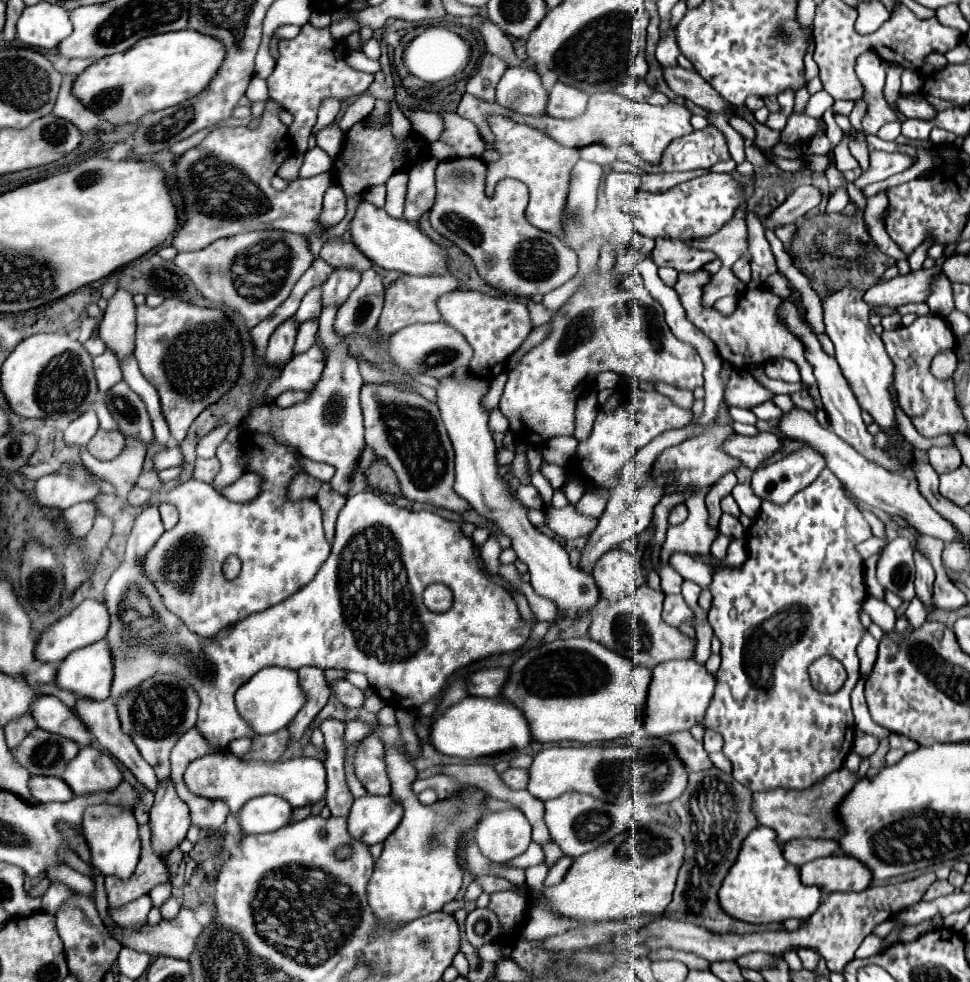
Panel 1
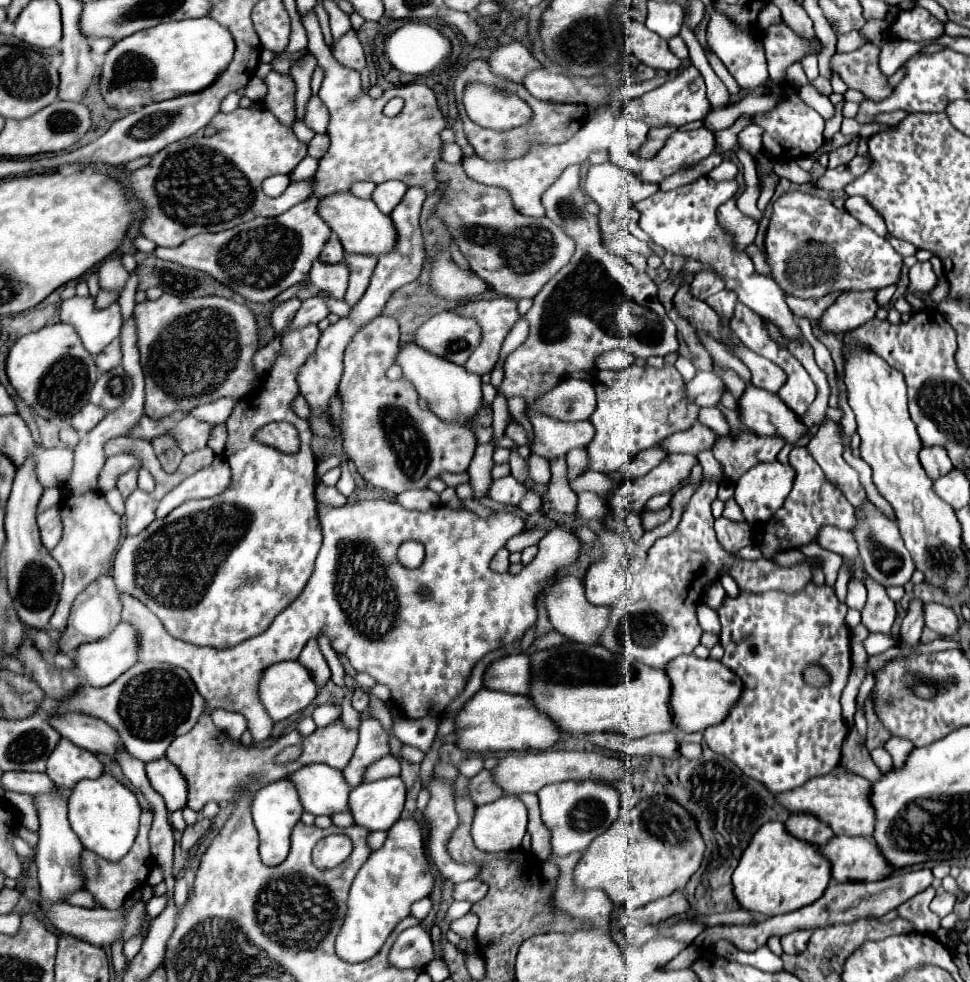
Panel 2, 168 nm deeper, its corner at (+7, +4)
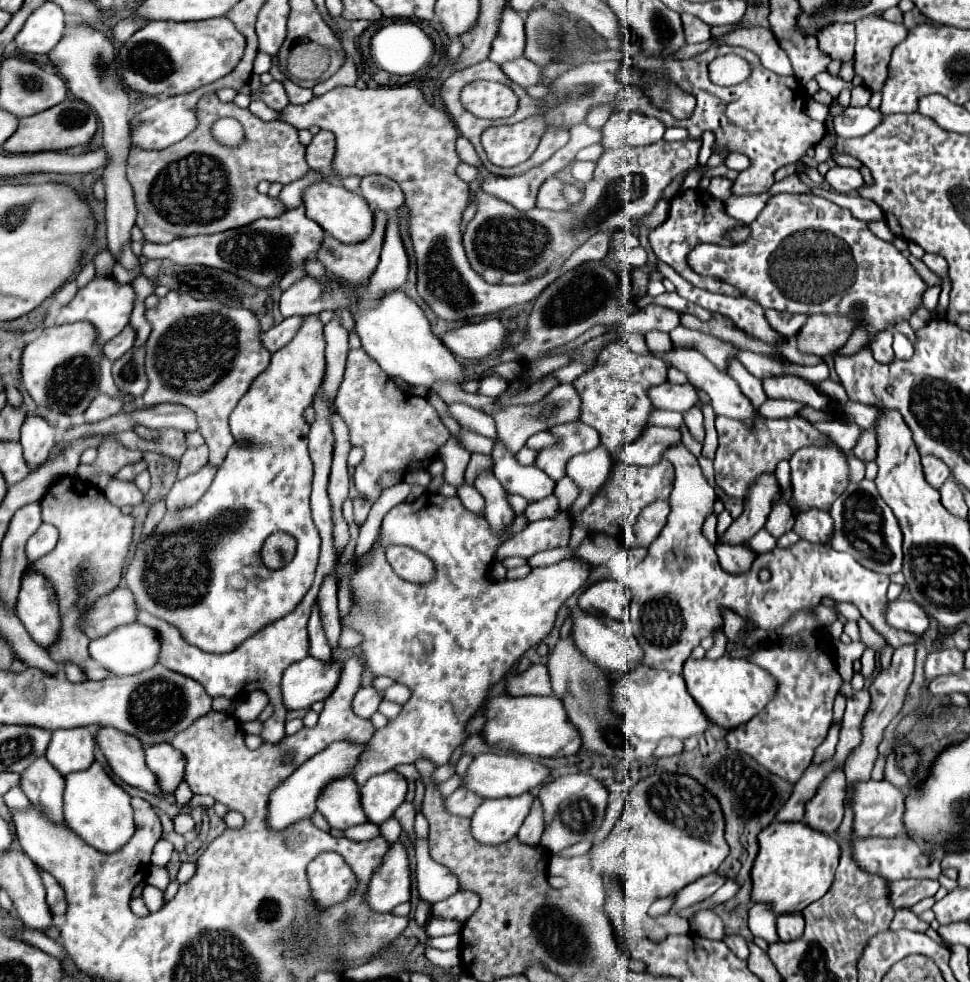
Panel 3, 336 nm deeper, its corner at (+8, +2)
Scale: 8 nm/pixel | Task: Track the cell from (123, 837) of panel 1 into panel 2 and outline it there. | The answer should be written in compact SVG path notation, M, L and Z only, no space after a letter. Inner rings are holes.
M103 773L97 779L83 779L77 787L71 789L69 797L69 823L77 833L85 849L99 853L107 861L119 861L131 849L137 829L139 829L139 813L141 807L137 797L121 785L109 773Z

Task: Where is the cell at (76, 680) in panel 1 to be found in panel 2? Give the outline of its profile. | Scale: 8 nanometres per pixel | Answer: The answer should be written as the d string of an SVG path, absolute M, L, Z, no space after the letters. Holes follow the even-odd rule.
M121 623L117 625L117 629L101 639L101 641L93 641L93 643L85 643L77 649L77 675L83 677L83 681L87 681L87 685L93 687L105 687L111 685L119 675L123 675L127 669L131 669L137 663L137 653L139 653L139 633L135 627L131 627L129 623Z

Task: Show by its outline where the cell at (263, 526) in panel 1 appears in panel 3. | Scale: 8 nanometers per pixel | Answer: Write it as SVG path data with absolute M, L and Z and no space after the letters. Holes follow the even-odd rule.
M308 315L296 337L286 347L272 353L268 369L250 385L248 393L230 415L230 431L234 439L250 439L252 447L232 445L204 497L188 509L166 513L156 525L156 531L136 545L134 559L124 571L126 587L132 591L140 611L148 611L154 617L176 625L184 641L206 653L234 651L244 639L260 631L260 627L266 627L296 609L314 581L320 535L308 503L314 471L308 455L308 423L302 413L312 405L314 393L322 385L326 373L322 327L324 325L316 315ZM274 531L284 531L298 541L294 559L276 571L260 561L262 543Z

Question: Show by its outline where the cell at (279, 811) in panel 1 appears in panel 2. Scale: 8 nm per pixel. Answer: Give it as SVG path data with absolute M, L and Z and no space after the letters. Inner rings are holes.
M279 779L257 791L253 799L253 821L259 831L259 841L261 841L259 851L261 851L261 861L265 865L279 865L285 861L289 853L289 835L293 827L299 823L301 815L303 815L303 805L299 801L295 785L289 779Z

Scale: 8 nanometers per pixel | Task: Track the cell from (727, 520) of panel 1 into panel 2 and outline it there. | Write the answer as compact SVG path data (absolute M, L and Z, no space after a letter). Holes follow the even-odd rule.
M725 517L715 521L715 533L717 533L717 541L721 543L721 547L729 553L737 553L739 549L753 543L753 533L747 523L735 523Z

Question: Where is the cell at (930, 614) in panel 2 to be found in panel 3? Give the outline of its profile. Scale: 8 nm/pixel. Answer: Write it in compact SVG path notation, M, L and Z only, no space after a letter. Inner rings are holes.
M902 599L890 601L886 619L888 619L888 625L916 635L922 635L930 627L930 619L926 611L914 601L902 601Z

